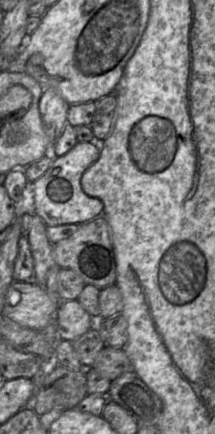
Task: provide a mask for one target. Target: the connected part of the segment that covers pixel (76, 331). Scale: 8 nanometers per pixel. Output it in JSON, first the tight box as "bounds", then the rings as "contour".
{"bounds":[57,300,99,342],"contour":[[[76,300],[61,301],[57,312],[57,333],[60,339],[73,342],[99,321]]]}

